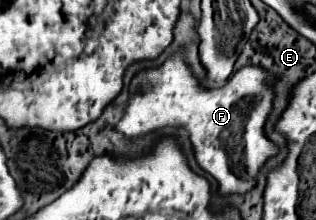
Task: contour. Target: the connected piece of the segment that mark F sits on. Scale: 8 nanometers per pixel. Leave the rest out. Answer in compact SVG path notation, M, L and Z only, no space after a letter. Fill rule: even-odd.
M174 54L160 68L144 70L132 80L130 104L126 116L116 128L126 136L142 136L166 126L186 128L194 144L197 163L218 180L220 194L244 194L256 184L260 166L279 152L276 144L264 136L264 122L272 110L274 98L268 86L272 80L274 76L264 68L248 66L232 74L228 84L222 88L204 90L182 60L182 54ZM142 86L144 94L138 94ZM229 157L236 160L229 164Z

